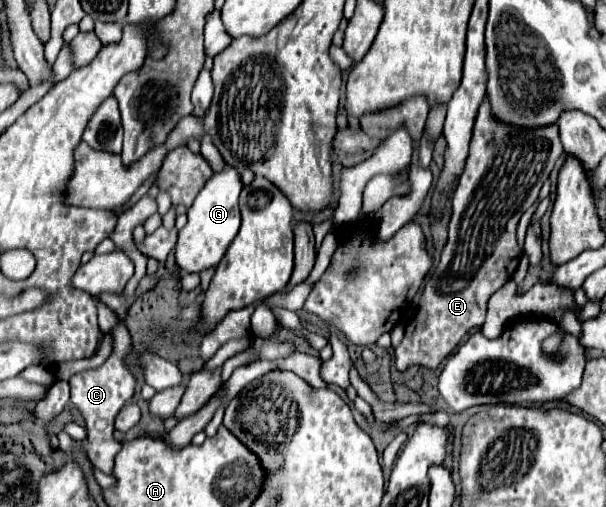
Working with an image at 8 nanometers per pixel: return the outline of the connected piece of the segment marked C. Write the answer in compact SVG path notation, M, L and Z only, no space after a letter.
M123 323L113 327L111 333L115 337L115 345L113 345L113 353L109 355L109 359L101 367L81 371L81 373L77 373L69 379L71 403L81 411L81 415L85 419L85 425L87 425L87 439L89 439L87 453L89 453L89 459L97 469L101 469L103 473L109 473L109 475L113 475L113 457L121 449L121 443L113 439L113 429L115 429L113 421L115 421L119 409L133 397L135 385L137 385L137 379L135 379L129 363L127 363L127 357L133 351L131 335L129 335L129 331Z

